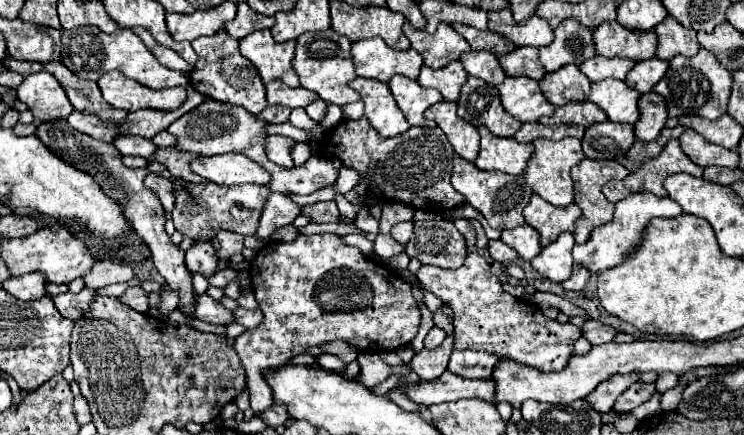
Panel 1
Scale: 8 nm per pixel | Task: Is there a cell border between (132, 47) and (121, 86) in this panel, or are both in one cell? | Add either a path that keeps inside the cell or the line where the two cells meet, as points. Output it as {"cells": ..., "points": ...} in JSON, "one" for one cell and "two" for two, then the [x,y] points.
{"cells":"two","points":[[97,82],[106,72],[119,70],[122,74],[126,75],[126,78],[135,80],[137,83],[143,84],[148,88],[158,90],[162,88]]}

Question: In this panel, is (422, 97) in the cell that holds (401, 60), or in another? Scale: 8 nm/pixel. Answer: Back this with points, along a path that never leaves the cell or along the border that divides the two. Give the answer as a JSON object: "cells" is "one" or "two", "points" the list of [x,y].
{"cells":"two","points":[[388,83],[389,79],[392,78],[392,76],[395,76],[396,74],[404,75],[405,77],[410,78],[410,80],[417,80]]}

